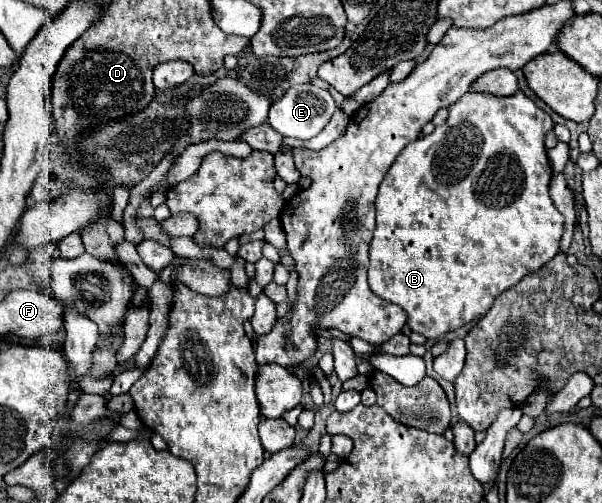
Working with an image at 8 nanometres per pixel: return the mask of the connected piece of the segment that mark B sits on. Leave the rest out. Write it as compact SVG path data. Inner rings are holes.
M467 91L459 101L455 101L449 107L447 123L441 127L435 127L431 135L421 135L417 141L409 143L401 155L395 159L391 169L387 171L377 199L377 227L373 231L373 241L369 249L369 285L371 289L381 297L389 299L391 303L397 303L407 311L407 325L415 331L425 335L427 339L437 339L449 331L455 331L469 321L485 315L493 301L507 291L509 287L517 285L527 273L537 271L545 263L549 263L559 253L559 239L563 235L563 215L555 209L551 197L549 197L549 181L553 177L553 171L549 167L549 157L545 149L545 135L553 129L551 115L545 113L533 99L529 99L525 93L515 93L511 97L499 97L487 91Z

